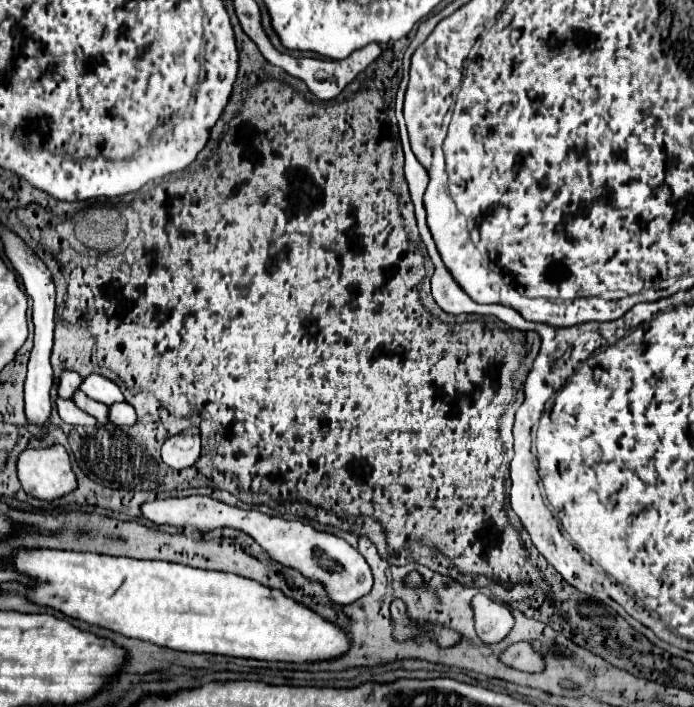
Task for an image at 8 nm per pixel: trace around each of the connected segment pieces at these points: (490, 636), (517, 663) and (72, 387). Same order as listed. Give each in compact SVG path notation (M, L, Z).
M477 594L471 606L473 606L473 620L475 620L477 636L485 644L501 642L511 632L515 620L509 608L503 606L501 602L495 602L493 598L485 594Z
M529 642L511 644L509 648L505 648L505 652L499 658L503 664L523 670L523 672L541 672L545 666L543 656L539 652L535 652Z
M63 370L61 376L59 376L59 386L57 386L57 394L61 398L73 398L75 390L81 386L83 378L77 374L77 372L71 372L71 370Z

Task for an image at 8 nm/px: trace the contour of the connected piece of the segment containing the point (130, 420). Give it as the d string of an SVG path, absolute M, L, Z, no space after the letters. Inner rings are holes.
M115 402L115 406L109 406L109 422L117 426L131 426L135 424L135 410L127 402Z

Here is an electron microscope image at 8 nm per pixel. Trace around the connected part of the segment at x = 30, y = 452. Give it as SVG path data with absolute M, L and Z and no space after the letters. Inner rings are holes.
M59 444L23 450L17 458L17 474L23 490L39 500L55 500L77 488L69 456Z

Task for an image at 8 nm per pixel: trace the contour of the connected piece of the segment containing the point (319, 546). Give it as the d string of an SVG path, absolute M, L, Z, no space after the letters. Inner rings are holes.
M195 496L195 506L193 506L193 502L189 502L185 498L183 500L177 500L177 498L163 500L163 506L161 506L161 500L145 502L141 506L141 514L155 524L171 524L171 526L183 526L183 528L193 526L201 532L223 528L223 526L243 530L265 552L269 552L269 556L275 562L295 568L311 580L319 580L325 586L325 590L333 602L351 604L351 602L363 598L365 594L369 594L369 590L373 586L373 576L371 576L369 564L365 562L365 558L359 556L359 552L353 546L349 546L343 538L339 538L335 534L319 532L319 530L311 528L309 524L301 524L297 520L283 520L279 516L269 516L259 510L243 510L237 506L223 504L209 496Z

